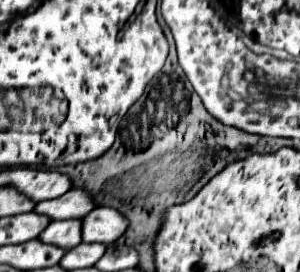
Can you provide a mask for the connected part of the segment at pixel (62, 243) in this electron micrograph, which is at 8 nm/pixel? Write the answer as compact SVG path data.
M68 219L68 221L50 221L50 225L40 233L38 237L42 243L56 245L60 249L72 249L76 247L80 237L80 219Z

